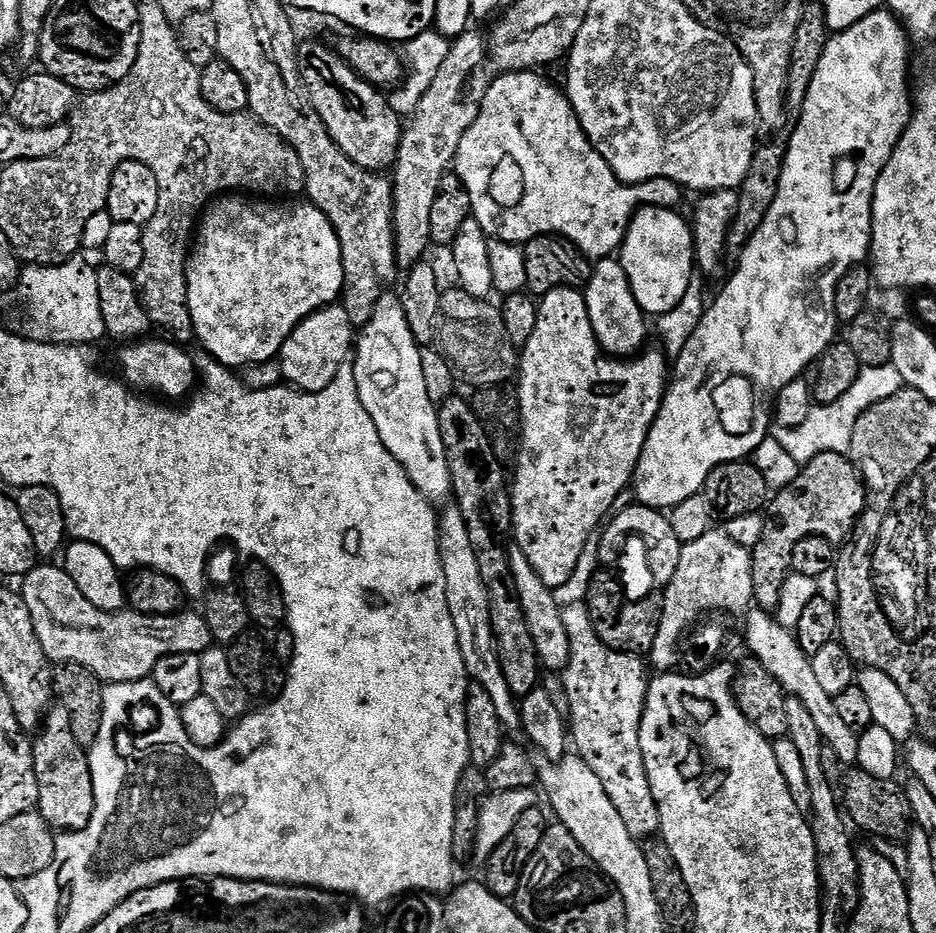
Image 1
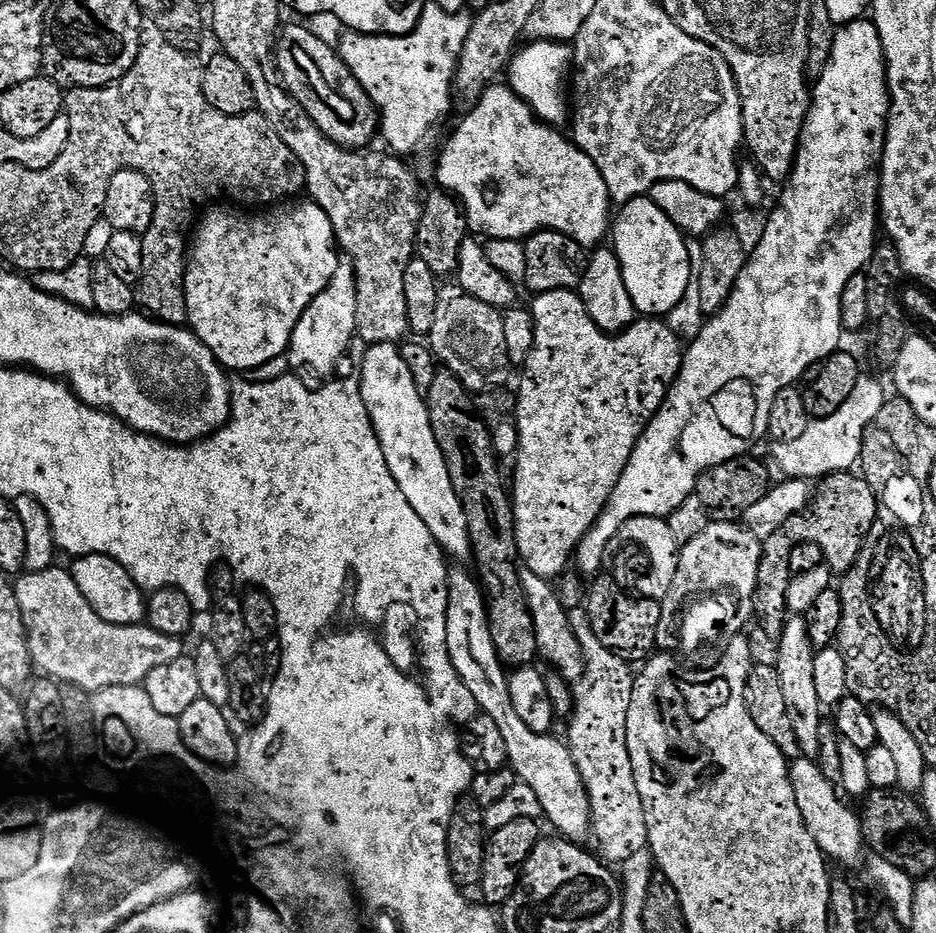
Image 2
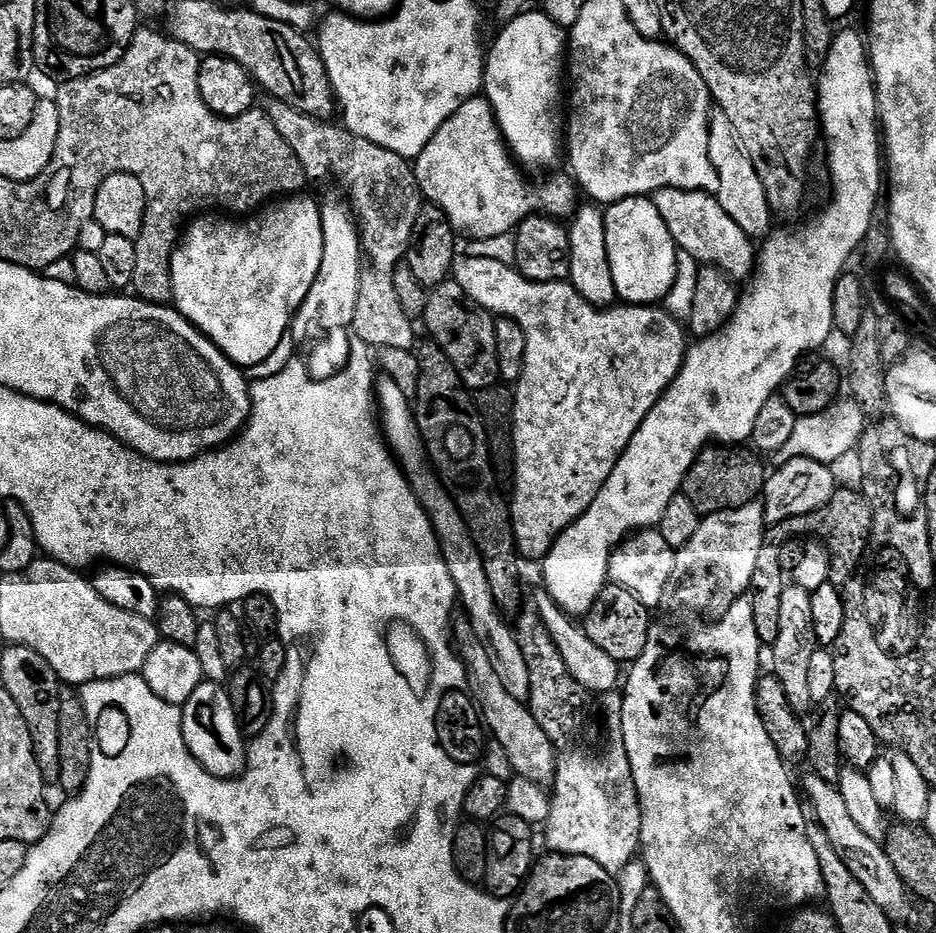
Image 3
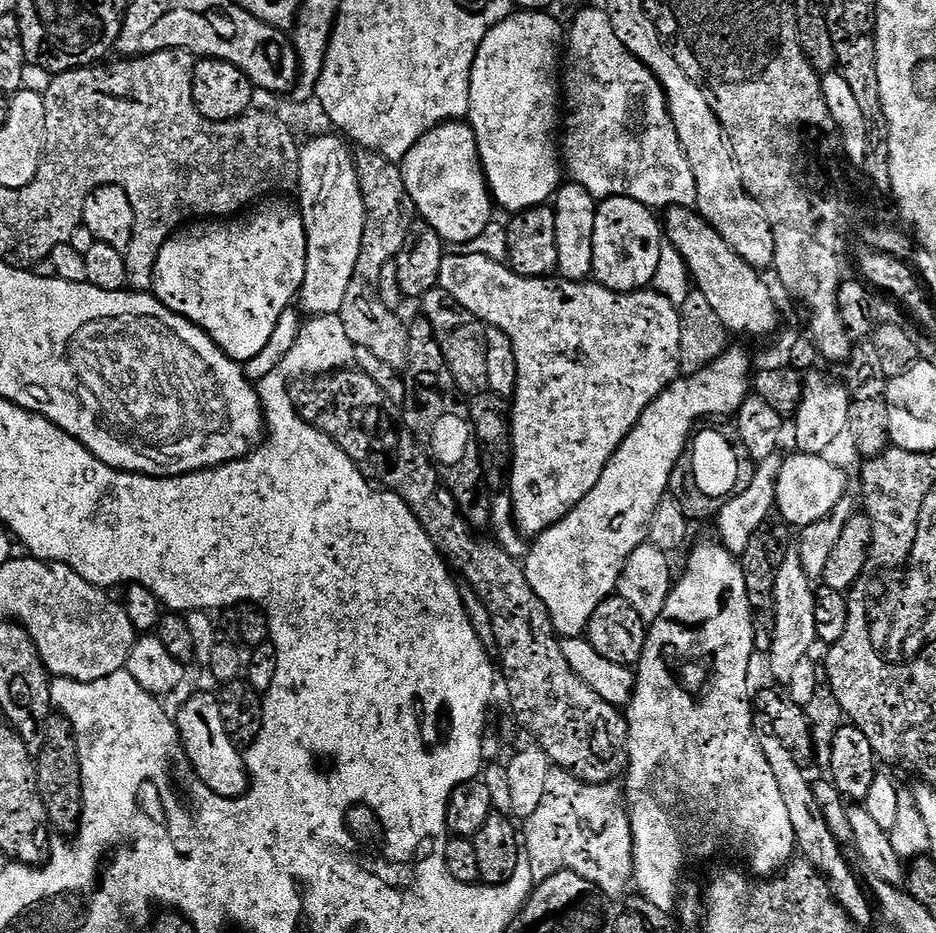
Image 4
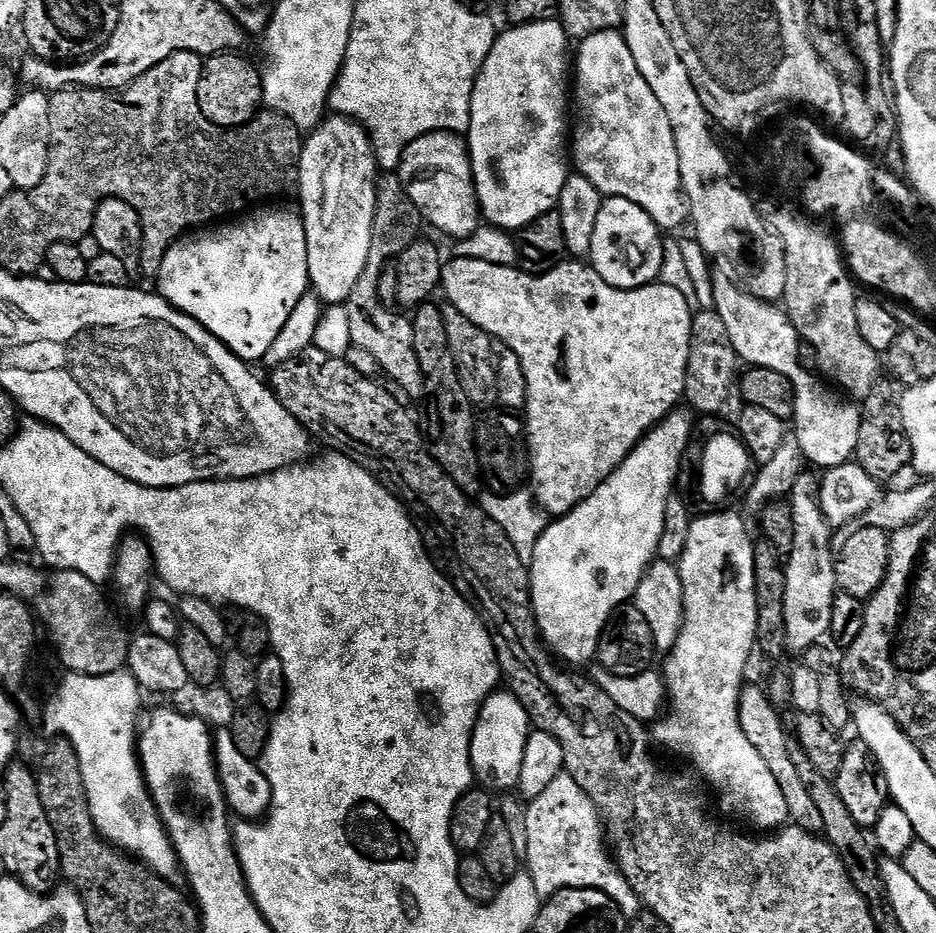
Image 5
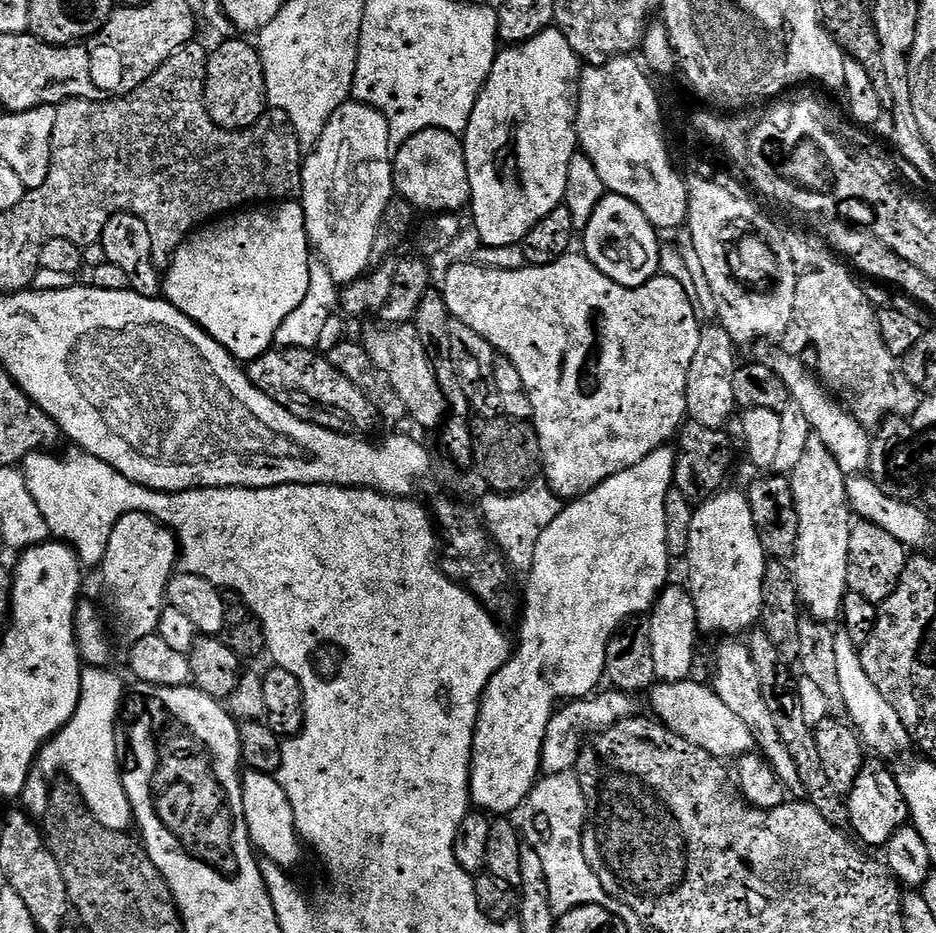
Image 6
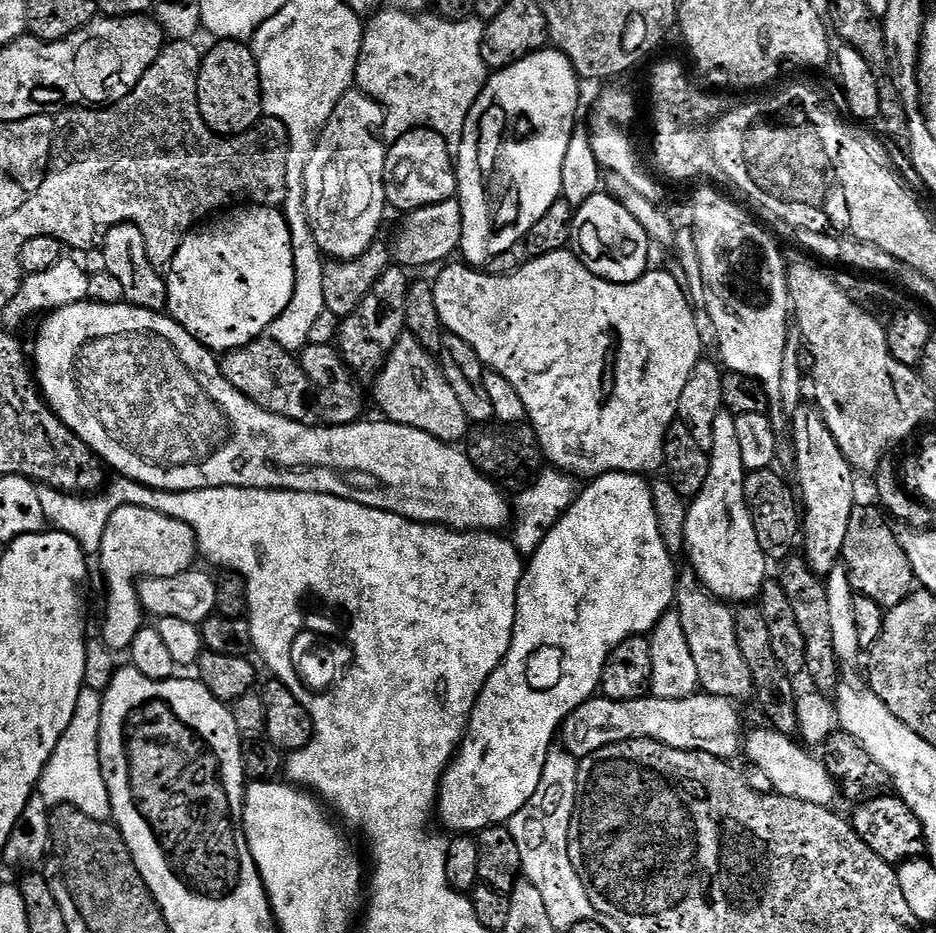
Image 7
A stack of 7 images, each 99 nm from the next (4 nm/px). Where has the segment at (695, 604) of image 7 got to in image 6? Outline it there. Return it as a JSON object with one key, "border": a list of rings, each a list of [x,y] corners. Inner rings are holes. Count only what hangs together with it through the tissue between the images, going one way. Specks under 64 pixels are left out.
{"border":[[[724,642],[716,650],[714,662],[714,681],[712,687],[720,700],[734,710],[738,717],[742,718],[750,728],[753,738],[756,740],[755,747],[759,749],[765,760],[772,765],[776,776],[783,782],[785,789],[792,792],[793,797],[800,798],[805,795],[802,782],[799,781],[797,767],[794,766],[794,759],[786,746],[778,729],[774,724],[774,717],[766,706],[766,698],[763,697],[762,683],[758,676],[758,669],[751,660],[751,653],[743,642]]]}

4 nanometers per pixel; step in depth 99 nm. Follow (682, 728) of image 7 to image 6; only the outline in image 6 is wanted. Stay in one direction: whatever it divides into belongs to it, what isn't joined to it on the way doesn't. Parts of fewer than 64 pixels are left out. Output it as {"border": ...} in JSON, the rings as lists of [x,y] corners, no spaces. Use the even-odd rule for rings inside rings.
{"border":[[[613,688],[605,690],[607,691],[601,691],[591,698],[569,701],[553,713],[547,724],[542,750],[540,751],[541,771],[545,775],[564,773],[575,769],[584,740],[581,738],[579,730],[588,732],[587,734],[598,734],[618,721],[626,720],[637,713],[638,708],[633,701],[635,699],[629,693],[619,692]]]}

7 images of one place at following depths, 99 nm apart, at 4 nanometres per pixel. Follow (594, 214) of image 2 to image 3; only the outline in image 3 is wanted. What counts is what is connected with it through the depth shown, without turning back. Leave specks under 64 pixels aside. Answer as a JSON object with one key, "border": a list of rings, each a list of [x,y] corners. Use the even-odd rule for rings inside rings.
{"border":[[[473,98],[467,100],[424,147],[424,152],[418,157],[418,179],[423,195],[436,200],[452,228],[460,234],[465,232],[472,240],[496,242],[507,232],[515,233],[520,223],[537,209],[553,218],[571,217],[577,211],[578,188],[571,179],[554,177],[539,196],[524,181],[516,166],[517,161],[510,155],[509,145],[491,104],[487,99]],[[539,204],[540,208],[536,208]]]}

